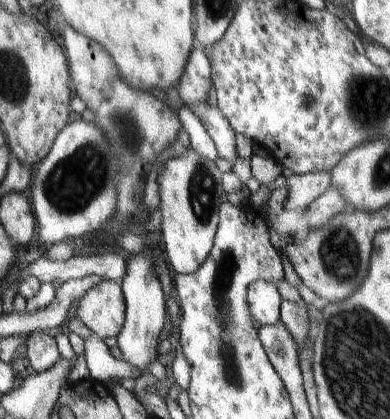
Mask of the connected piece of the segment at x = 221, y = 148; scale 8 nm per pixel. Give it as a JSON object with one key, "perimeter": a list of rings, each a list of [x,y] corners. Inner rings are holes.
{"perimeter":[[[205,101],[205,103],[195,103],[191,107],[187,105],[187,109],[191,109],[193,113],[198,114],[205,131],[209,133],[209,137],[216,145],[218,155],[234,164],[237,158],[237,153],[235,153],[236,133],[218,107],[211,107]]]}

